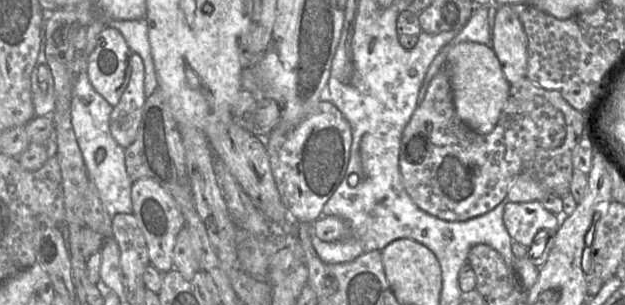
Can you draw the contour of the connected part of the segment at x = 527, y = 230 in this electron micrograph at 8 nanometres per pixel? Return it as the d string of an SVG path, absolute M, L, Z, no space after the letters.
M539 201L506 202L503 221L513 241L529 247L539 230L557 230L561 216L546 210Z

